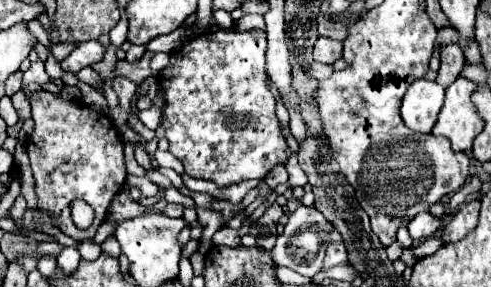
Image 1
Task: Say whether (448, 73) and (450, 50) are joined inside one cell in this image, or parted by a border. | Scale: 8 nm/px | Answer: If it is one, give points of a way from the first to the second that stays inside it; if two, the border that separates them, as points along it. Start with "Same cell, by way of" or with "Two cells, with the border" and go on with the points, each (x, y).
Same cell, by way of (458, 60)

